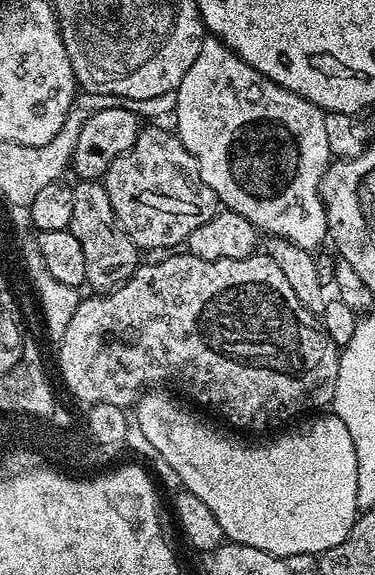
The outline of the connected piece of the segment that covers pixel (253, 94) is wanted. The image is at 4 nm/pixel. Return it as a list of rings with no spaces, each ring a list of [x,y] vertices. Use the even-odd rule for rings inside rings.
[[[214,35],[204,36],[201,43],[201,51],[197,59],[193,59],[193,67],[189,74],[189,86],[191,85],[191,141],[189,137],[189,148],[195,157],[195,168],[199,171],[199,179],[207,186],[212,194],[219,196],[220,206],[226,207],[230,212],[245,215],[249,223],[253,223],[255,228],[264,234],[272,237],[284,237],[289,243],[295,244],[299,249],[315,251],[324,240],[328,240],[327,213],[323,209],[323,196],[319,193],[319,188],[323,182],[323,176],[327,166],[331,164],[333,158],[329,151],[329,138],[325,135],[324,110],[318,109],[309,99],[301,95],[291,93],[288,89],[282,89],[277,83],[264,77],[262,73],[240,59],[235,50],[229,48],[224,41],[219,40]]]

